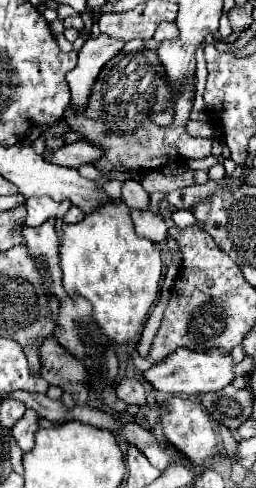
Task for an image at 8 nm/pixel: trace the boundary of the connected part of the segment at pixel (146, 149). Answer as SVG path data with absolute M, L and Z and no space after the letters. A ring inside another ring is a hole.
M130 51L114 55L100 71L88 105L82 113L68 107L64 111L64 121L68 127L80 135L82 141L90 141L94 147L102 149L102 157L94 161L100 171L120 169L158 169L170 163L184 163L190 159L204 159L210 155L212 141L205 138L190 137L186 123L190 121L192 101L194 101L194 75L184 79L182 89L174 89L164 65L160 63L156 51ZM174 109L174 119L168 127L154 125L154 115L160 111Z

